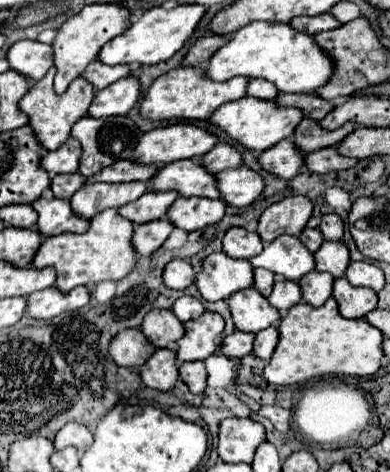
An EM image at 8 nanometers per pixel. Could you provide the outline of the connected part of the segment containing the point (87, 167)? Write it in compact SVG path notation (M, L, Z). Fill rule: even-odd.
M84 115L82 119L78 119L72 127L72 137L76 137L82 143L82 159L80 159L80 173L84 177L92 177L98 171L102 171L104 167L112 165L118 159L130 159L130 155L134 153L134 147L138 143L138 127L128 119L128 117L100 117L94 119L90 115Z

